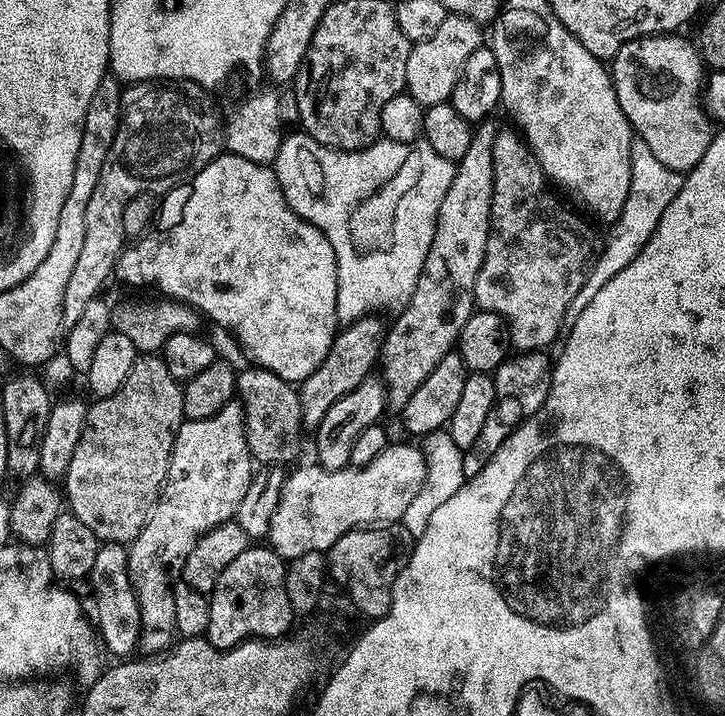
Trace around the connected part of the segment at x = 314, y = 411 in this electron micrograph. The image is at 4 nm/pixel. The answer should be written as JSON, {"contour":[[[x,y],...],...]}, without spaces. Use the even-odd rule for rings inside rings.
{"contour":[[[373,315],[364,316],[361,320],[356,320],[347,325],[343,330],[337,331],[336,340],[330,346],[326,358],[299,385],[301,425],[305,429],[314,430],[326,418],[326,410],[334,406],[350,390],[354,390],[364,380],[373,375],[380,358],[380,346],[384,342],[386,335],[386,324],[383,319],[375,318]]]}

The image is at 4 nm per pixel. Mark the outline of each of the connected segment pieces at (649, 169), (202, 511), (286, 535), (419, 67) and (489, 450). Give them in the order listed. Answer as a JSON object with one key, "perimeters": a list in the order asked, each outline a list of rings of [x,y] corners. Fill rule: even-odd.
{"perimeters":[[[[639,138],[633,139],[630,150],[630,194],[626,194],[626,206],[622,206],[622,214],[618,214],[618,218],[611,221],[609,228],[612,229],[608,232],[608,240],[606,236],[606,243],[599,249],[596,264],[590,270],[586,282],[582,282],[582,290],[578,290],[578,294],[574,294],[574,302],[566,306],[565,329],[574,326],[578,314],[582,314],[586,306],[590,306],[594,294],[598,294],[598,290],[602,290],[602,286],[606,286],[606,282],[610,282],[614,274],[626,270],[626,266],[630,266],[630,262],[638,258],[642,246],[650,242],[658,222],[662,222],[662,214],[666,214],[666,206],[670,206],[678,190],[682,190],[684,177],[685,173],[675,172],[670,167],[664,166],[662,162],[658,162],[658,159],[654,158],[653,151],[646,146],[646,142]]],[[[239,402],[222,406],[218,414],[201,420],[185,420],[180,425],[174,438],[174,446],[170,454],[170,466],[164,479],[164,487],[160,489],[160,497],[148,516],[142,534],[133,540],[128,548],[129,578],[140,607],[139,651],[144,654],[164,654],[177,639],[174,622],[174,594],[172,585],[174,578],[184,570],[186,558],[190,558],[190,550],[198,546],[198,542],[210,530],[219,524],[229,523],[235,517],[242,498],[246,498],[246,490],[254,475],[254,461],[244,433],[244,408]]],[[[389,443],[386,450],[382,450],[382,454],[378,454],[378,458],[374,458],[374,462],[370,462],[361,468],[347,467],[342,470],[326,470],[321,468],[319,464],[309,463],[309,468],[300,468],[297,472],[289,471],[284,481],[282,494],[278,500],[278,507],[274,510],[274,518],[270,518],[270,526],[266,537],[267,543],[278,553],[286,562],[298,558],[298,554],[310,554],[311,552],[327,553],[329,548],[334,546],[334,542],[338,542],[338,538],[342,538],[342,534],[353,532],[356,528],[367,528],[369,526],[383,526],[393,522],[403,521],[406,514],[406,506],[410,506],[410,502],[414,498],[414,494],[418,494],[418,490],[422,490],[422,482],[426,476],[426,462],[424,461],[424,453],[419,447],[416,448],[412,444],[396,444]]],[[[449,14],[442,18],[438,31],[430,34],[430,38],[415,41],[406,58],[404,86],[407,95],[413,96],[419,104],[425,106],[445,103],[451,97],[454,86],[462,74],[462,66],[466,66],[470,54],[474,54],[474,50],[482,46],[480,32],[481,25],[475,20]]],[[[547,351],[521,352],[509,355],[496,367],[494,379],[496,381],[496,404],[492,407],[490,418],[486,418],[486,426],[482,426],[482,434],[478,434],[475,451],[481,452],[481,457],[493,456],[506,442],[506,438],[527,417],[533,416],[546,402],[546,394],[550,390],[552,381],[553,357]]]]}

